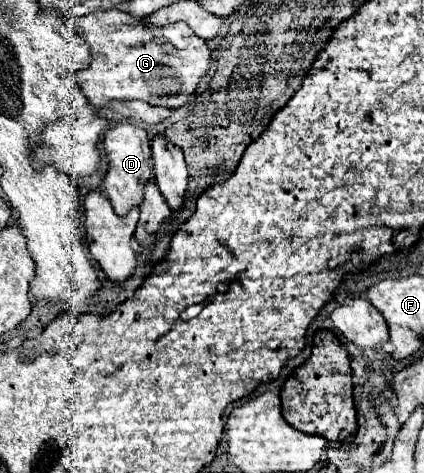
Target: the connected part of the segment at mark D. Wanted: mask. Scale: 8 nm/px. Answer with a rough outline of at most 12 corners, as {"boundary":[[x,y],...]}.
{"boundary":[[132,123],[108,129],[102,189],[124,217],[154,179],[150,139]]}

